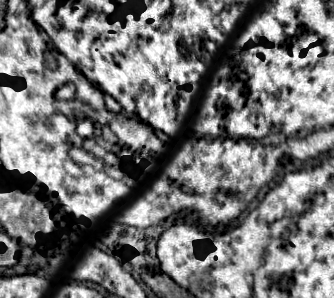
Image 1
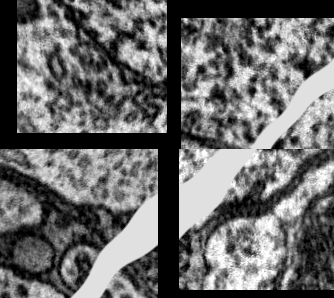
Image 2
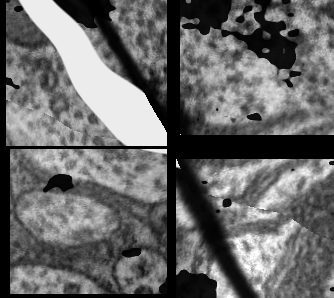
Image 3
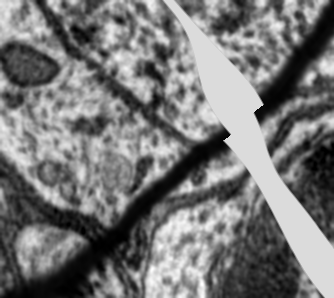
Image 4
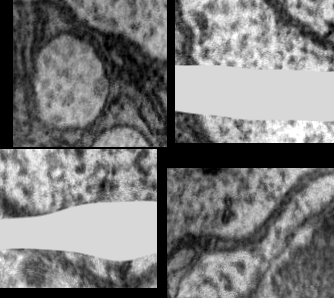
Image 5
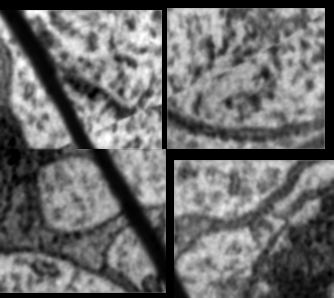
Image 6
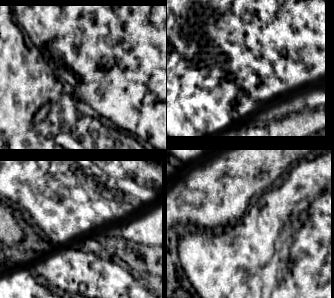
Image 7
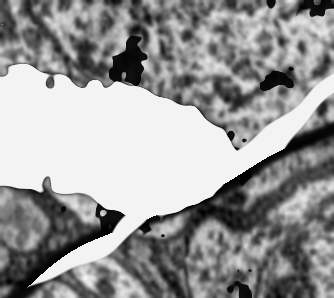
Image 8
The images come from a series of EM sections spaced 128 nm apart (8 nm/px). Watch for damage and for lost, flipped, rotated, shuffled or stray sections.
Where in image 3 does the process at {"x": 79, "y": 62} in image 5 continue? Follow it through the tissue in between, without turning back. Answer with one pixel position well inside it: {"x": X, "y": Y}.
{"x": 59, "y": 218}

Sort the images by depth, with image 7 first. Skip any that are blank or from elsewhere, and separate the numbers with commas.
7, 1, 8, 2, 3, 4, 6, 5

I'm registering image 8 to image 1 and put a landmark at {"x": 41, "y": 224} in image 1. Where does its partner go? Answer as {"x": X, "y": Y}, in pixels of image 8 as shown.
{"x": 21, "y": 214}

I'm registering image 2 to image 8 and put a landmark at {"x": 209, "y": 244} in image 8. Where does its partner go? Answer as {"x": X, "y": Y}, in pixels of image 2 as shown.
{"x": 230, "y": 246}

